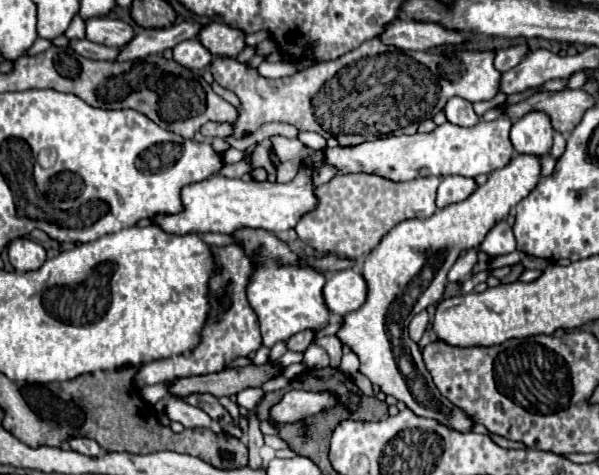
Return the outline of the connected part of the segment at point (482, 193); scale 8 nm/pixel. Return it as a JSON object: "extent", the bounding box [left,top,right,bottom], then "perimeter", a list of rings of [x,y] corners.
{"extent":[336,154,540,432],"perimeter":[[[518,154],[504,168],[494,170],[488,176],[488,182],[478,186],[464,202],[436,210],[430,218],[404,220],[404,224],[394,226],[364,260],[362,278],[368,286],[366,302],[360,310],[344,316],[336,338],[350,346],[350,350],[360,358],[360,372],[368,376],[372,384],[380,386],[384,394],[406,402],[414,414],[434,418],[458,432],[468,432],[474,424],[436,390],[432,376],[422,362],[418,344],[408,336],[408,322],[414,314],[442,298],[446,274],[456,258],[464,250],[480,246],[488,230],[506,218],[538,182],[540,160],[536,156]]]}

